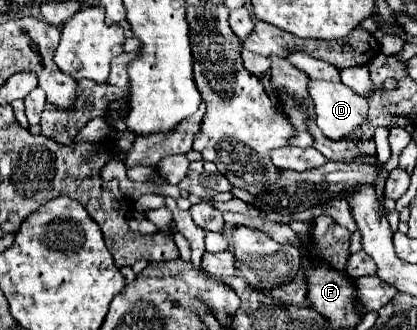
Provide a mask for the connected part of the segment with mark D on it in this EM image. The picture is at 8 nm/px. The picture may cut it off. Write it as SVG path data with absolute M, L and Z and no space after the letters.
M308 81L308 93L314 101L316 123L324 135L338 141L348 131L356 131L368 111L368 103L364 97L356 95L342 81Z

